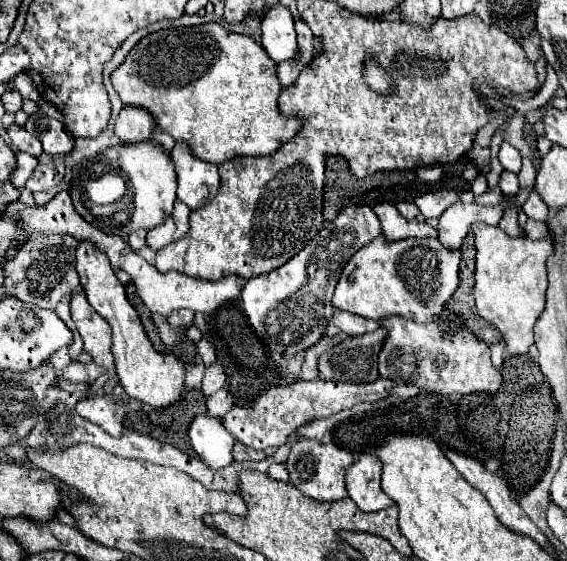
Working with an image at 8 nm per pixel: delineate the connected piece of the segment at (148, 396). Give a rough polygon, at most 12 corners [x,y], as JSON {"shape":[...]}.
{"shape":[[83,241],[77,273],[109,321],[119,383],[165,409],[183,399],[185,367],[147,339],[105,253]]}

